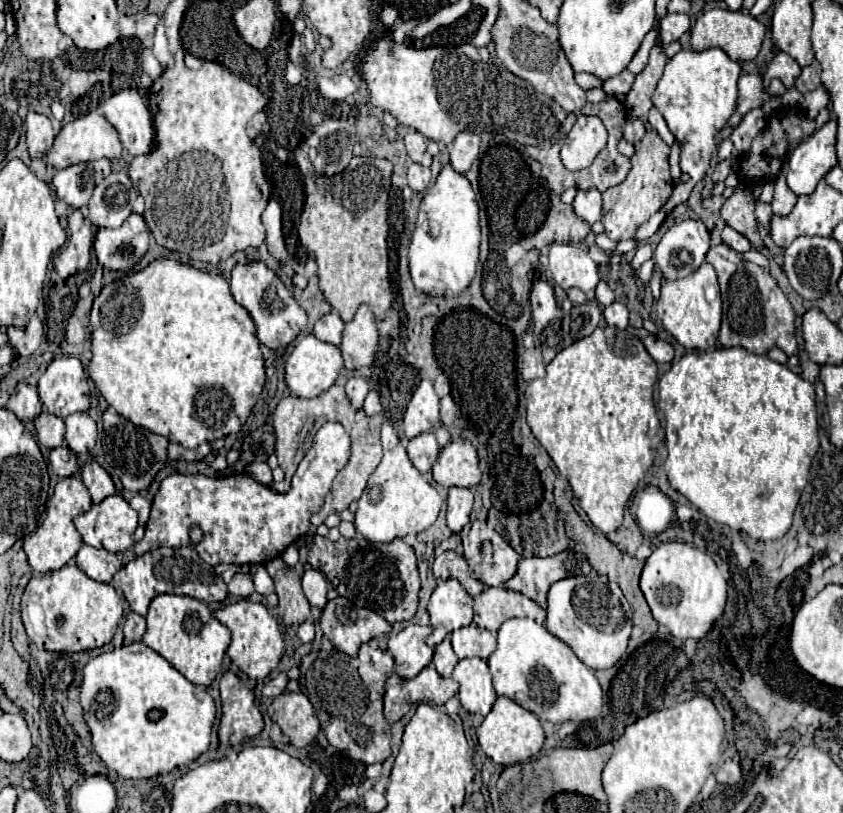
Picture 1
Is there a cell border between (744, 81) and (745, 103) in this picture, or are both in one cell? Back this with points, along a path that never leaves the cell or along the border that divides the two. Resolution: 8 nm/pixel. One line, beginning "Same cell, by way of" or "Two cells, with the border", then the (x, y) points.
Same cell, by way of (750, 94)

